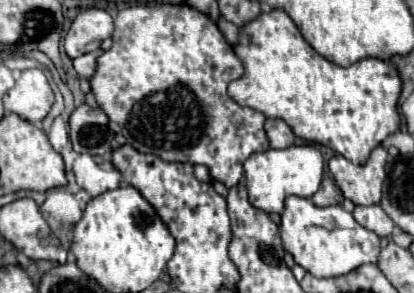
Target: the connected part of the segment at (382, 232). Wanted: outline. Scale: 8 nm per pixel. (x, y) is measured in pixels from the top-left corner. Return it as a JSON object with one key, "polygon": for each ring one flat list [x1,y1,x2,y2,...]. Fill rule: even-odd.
{"polygon":[[371,205,371,207,355,207,353,217,359,225,365,229,377,233,379,237,391,237,395,223,387,217,387,213,381,209,381,205]]}

